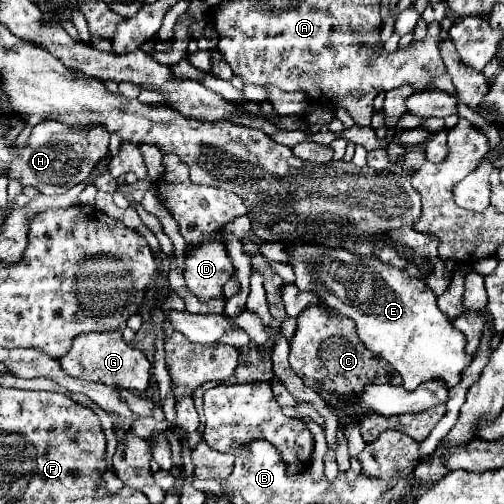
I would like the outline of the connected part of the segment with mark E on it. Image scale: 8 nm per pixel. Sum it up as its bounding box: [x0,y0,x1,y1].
[287,245,473,391]

